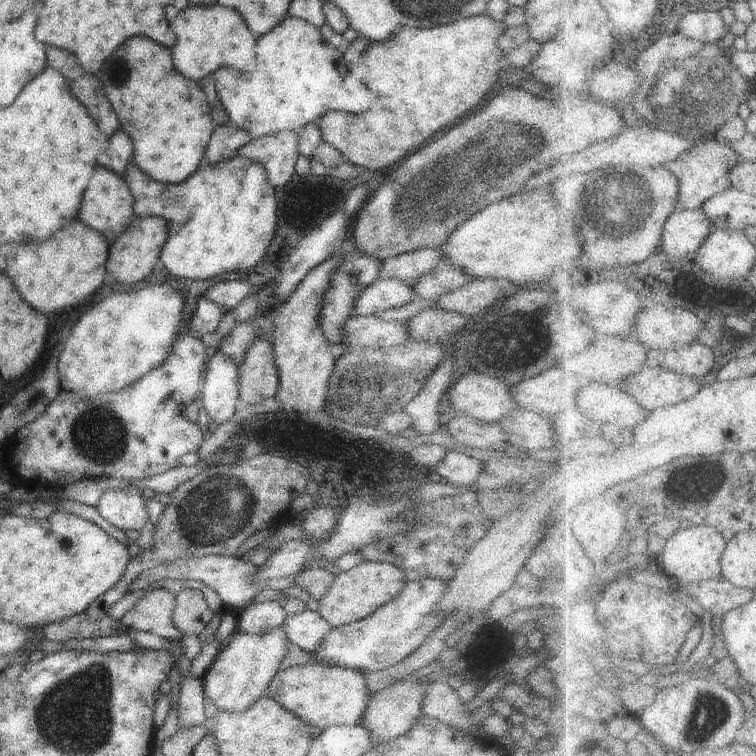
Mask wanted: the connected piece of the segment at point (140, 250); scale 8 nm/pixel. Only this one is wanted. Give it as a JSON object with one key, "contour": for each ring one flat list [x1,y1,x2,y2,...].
{"contour":[[135,215,131,223,109,243,107,261,105,262,109,279,127,285,144,280,156,266,168,237,169,227,165,218,142,218]]}

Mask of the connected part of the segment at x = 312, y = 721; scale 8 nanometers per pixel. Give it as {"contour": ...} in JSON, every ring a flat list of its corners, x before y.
{"contour":[[312,663,308,665,293,665,290,668,278,671,270,679,266,687,266,696,273,698,284,709,297,715,306,724,315,726,323,731,328,727,358,725,370,700,369,691,366,685,366,674,361,674,354,669]]}

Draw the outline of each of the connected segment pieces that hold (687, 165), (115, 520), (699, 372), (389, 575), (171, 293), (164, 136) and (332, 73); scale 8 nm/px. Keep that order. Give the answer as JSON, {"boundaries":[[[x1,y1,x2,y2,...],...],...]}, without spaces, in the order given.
{"boundaries":[[[716,140,714,142,702,142,698,144,694,150,688,150,684,152,682,158,666,164,681,182,681,195,680,200,682,208,684,209,700,209,704,206,704,202,720,192,724,192,726,188,732,186,730,178,728,178,728,172,740,162,740,154,732,148,732,146,724,146,724,144,718,144]],[[130,485,126,488,107,490,95,507,100,516,116,528,138,531,149,521,146,503,143,491]],[[694,342,686,346,684,350,660,350,650,354,650,364,656,366,660,364,662,368,676,370,680,374,688,374,692,378,710,378,708,374,714,372,717,364,716,352,710,348,710,345]],[[366,560,359,566,346,571,336,571,332,586,318,601,318,612,332,626,338,628,354,621,364,619,377,608,397,597,406,584,406,573,390,563,379,563]],[[170,282,116,292,106,296,102,302,96,300,92,308,80,316,72,326,64,348,58,357,59,385,62,391,75,393,82,399,94,398,97,394,113,393,136,382,151,370,157,369,171,352,175,338,179,337,178,328,182,327,182,306,185,294]],[[142,36,128,38,104,62,98,80,122,130,132,138,131,160,142,172,160,183,177,185,194,174,200,162,204,164,204,151,217,126,200,86,174,70,170,48]],[[289,16,284,17,272,30,266,31,257,40,257,54,255,56,255,69,253,71,237,71,232,67,220,67,214,72,214,84,218,98,226,110,230,124,248,131,252,138,261,137,278,131,296,131,315,118,321,117,328,111,346,111,347,113,360,114,368,110,372,98,366,86,348,84,348,70,342,64,342,53,324,41,320,29,312,26,305,20]]]}

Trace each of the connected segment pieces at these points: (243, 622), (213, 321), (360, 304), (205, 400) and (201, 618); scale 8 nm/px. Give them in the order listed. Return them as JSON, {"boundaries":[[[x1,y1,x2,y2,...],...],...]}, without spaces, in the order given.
{"boundaries":[[[264,601,250,603,237,617,237,628,243,633,259,635,285,623,287,614,280,602]],[[201,296,192,310,192,316,187,322,186,330,193,337,201,340,203,334,216,330,225,310,219,304]],[[378,278,358,293,352,316,376,316,379,312,411,304,415,295,413,287,401,280]],[[222,350,206,363,200,403,212,424,226,425,234,416,239,398,239,364]],[[182,589,175,594,176,604,172,611,174,626,185,634,199,635,214,618,214,611,206,603,198,589]]]}

